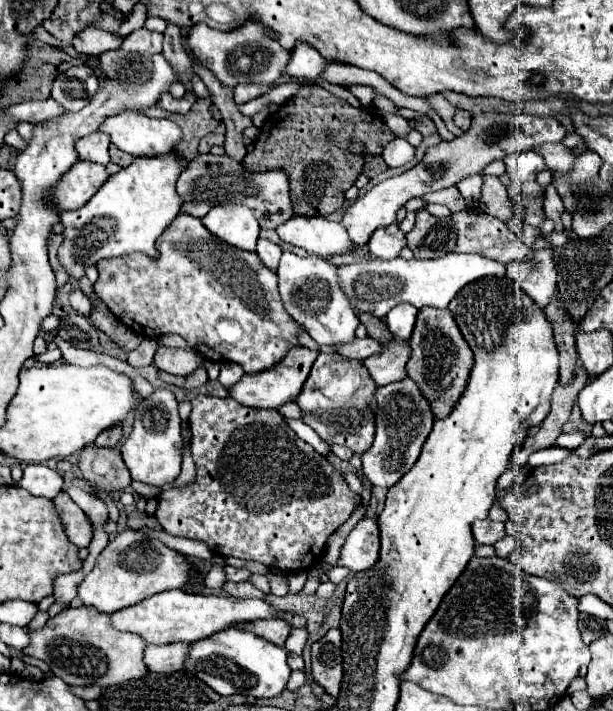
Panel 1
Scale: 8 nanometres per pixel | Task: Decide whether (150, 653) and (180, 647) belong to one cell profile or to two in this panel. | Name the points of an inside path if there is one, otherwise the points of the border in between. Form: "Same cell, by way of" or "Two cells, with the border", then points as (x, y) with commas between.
Same cell, by way of (165, 652)

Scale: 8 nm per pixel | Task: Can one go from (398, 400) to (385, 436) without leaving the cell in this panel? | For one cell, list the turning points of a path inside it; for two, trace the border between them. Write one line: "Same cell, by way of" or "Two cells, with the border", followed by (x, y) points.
Same cell, by way of (392, 402), (382, 431)

